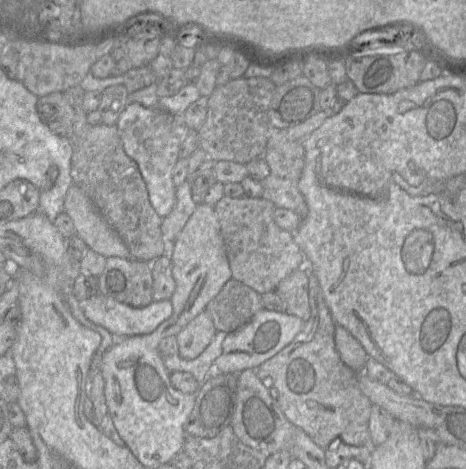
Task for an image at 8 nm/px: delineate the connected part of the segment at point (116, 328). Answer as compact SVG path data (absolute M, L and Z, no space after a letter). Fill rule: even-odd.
M97 294L82 302L81 308L88 320L104 327L115 337L150 334L155 331L160 324L169 319L173 312L171 300L152 301L145 307L136 308L101 294Z

